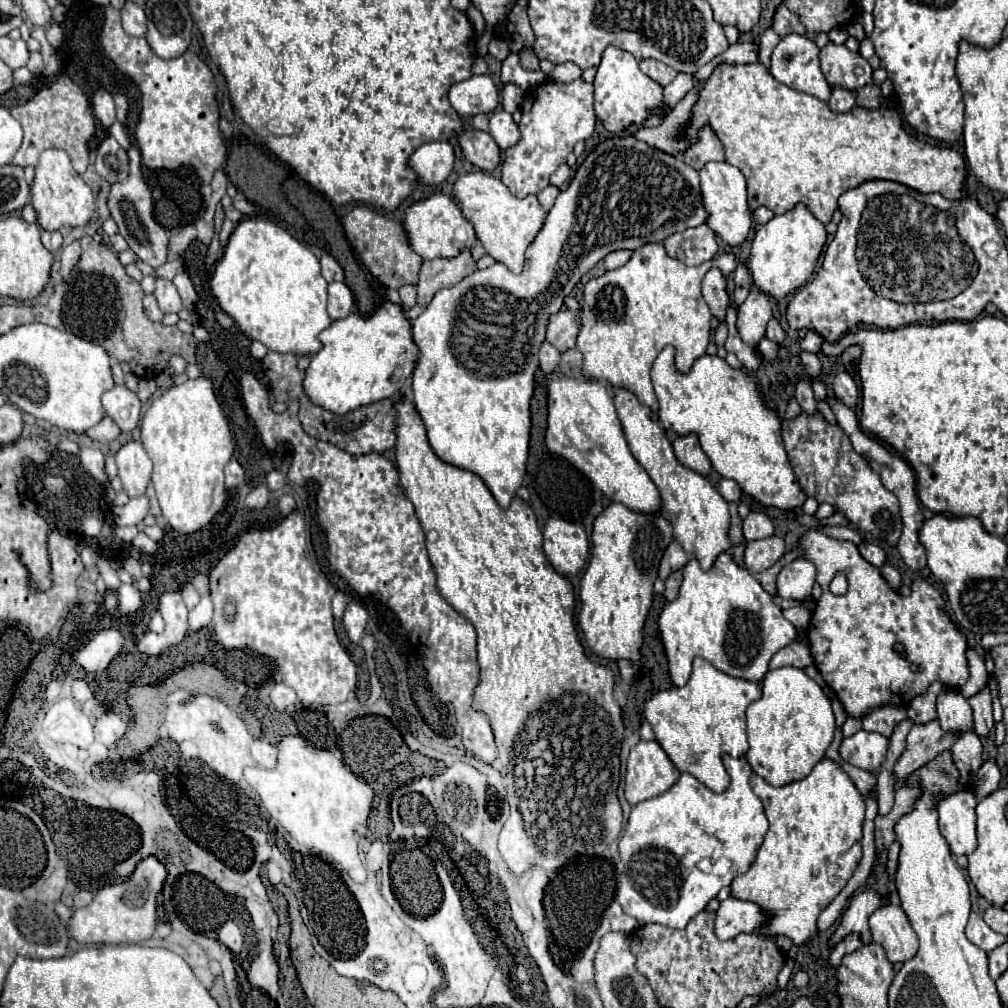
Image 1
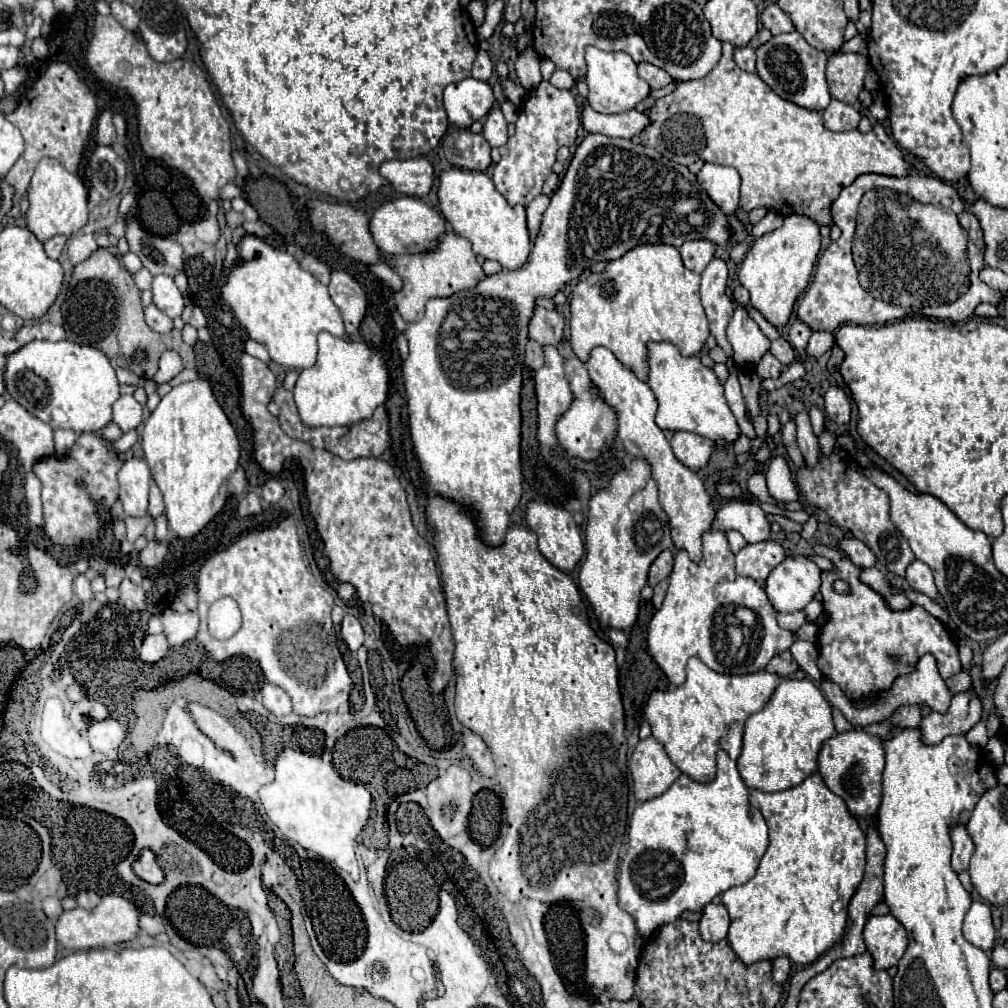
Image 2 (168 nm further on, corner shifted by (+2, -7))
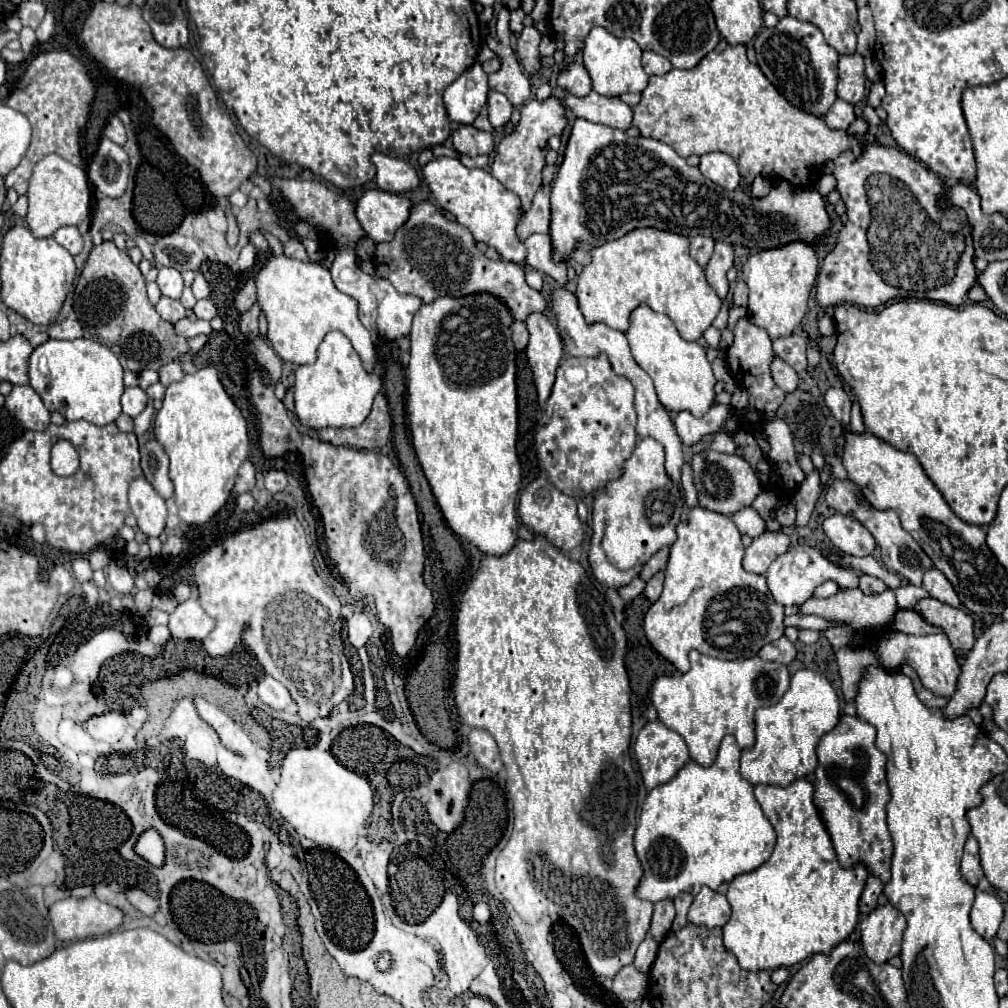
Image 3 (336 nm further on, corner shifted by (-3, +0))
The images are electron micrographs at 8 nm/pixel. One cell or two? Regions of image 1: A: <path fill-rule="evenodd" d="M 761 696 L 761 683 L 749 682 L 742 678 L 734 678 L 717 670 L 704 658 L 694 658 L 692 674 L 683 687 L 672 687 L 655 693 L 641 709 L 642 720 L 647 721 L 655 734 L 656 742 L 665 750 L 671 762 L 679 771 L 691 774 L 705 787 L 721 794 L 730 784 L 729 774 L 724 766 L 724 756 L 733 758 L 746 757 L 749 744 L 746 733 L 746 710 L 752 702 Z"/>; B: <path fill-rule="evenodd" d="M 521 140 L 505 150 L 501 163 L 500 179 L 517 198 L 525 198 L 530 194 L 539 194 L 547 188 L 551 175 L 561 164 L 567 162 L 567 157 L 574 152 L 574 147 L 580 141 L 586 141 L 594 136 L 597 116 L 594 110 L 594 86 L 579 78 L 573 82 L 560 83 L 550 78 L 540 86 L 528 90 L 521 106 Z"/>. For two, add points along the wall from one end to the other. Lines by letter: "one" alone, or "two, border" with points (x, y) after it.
A: one
B: one

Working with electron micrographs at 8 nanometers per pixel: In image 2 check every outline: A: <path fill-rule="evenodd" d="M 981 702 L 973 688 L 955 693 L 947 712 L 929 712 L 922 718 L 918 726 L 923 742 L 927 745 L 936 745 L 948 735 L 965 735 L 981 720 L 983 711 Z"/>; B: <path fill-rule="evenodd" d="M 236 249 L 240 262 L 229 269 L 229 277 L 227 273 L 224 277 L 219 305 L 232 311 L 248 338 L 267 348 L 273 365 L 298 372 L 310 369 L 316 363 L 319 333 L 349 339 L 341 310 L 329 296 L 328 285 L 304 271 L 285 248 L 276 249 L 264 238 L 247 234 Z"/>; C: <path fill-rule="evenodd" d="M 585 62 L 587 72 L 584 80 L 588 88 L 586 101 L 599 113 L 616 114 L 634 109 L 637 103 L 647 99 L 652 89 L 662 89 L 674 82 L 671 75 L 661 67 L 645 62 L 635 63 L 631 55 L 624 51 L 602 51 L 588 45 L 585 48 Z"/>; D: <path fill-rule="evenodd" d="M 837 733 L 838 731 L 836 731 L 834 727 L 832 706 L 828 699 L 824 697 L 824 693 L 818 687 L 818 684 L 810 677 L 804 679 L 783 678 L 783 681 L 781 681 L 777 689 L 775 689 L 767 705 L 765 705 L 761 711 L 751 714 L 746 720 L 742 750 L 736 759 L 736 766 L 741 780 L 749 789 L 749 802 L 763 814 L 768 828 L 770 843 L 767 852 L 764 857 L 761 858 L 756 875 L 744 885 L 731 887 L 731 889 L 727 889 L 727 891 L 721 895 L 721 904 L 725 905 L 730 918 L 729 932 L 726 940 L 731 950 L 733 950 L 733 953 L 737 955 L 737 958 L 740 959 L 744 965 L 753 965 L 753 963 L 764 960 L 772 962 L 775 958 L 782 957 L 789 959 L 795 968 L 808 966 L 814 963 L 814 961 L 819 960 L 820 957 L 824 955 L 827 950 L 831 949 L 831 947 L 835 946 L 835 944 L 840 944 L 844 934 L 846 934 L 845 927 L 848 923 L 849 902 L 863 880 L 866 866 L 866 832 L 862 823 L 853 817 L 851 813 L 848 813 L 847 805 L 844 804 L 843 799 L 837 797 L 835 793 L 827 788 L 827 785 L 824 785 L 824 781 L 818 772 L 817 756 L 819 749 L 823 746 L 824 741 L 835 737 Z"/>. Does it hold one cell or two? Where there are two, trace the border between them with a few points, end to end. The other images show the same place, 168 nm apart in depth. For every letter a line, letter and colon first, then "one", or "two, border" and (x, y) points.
A: one
B: one
C: two, border (638, 63), (637, 73), (651, 89)
D: two, border (817, 772), (783, 790), (749, 790)

